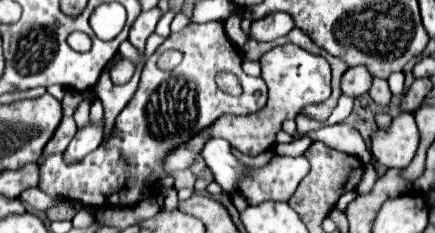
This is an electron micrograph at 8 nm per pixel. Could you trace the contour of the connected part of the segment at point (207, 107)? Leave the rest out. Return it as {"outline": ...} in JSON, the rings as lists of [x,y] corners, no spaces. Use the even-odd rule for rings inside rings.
{"outline":[[[222,22],[190,24],[182,32],[170,34],[166,38],[166,42],[162,46],[158,46],[158,50],[146,60],[146,66],[144,66],[142,76],[140,76],[138,90],[134,92],[132,100],[124,106],[124,110],[116,116],[116,122],[114,122],[114,128],[112,128],[112,134],[110,134],[108,142],[100,144],[94,152],[86,154],[80,162],[74,162],[74,164],[68,164],[64,160],[64,154],[46,156],[46,160],[40,164],[40,180],[38,180],[36,188],[40,188],[42,192],[46,192],[52,198],[76,200],[82,206],[84,206],[82,194],[90,196],[90,200],[94,196],[98,198],[98,194],[102,194],[108,204],[110,204],[110,198],[118,198],[114,202],[116,204],[126,204],[126,206],[138,206],[142,200],[152,198],[154,186],[166,176],[164,160],[170,156],[170,152],[174,152],[178,146],[186,144],[192,136],[196,136],[204,128],[212,126],[214,120],[218,120],[220,116],[224,116],[224,114],[246,116],[246,114],[258,112],[266,104],[266,84],[264,84],[264,80],[246,76],[240,68],[240,60],[242,58],[238,54],[238,48],[226,38]],[[168,48],[180,50],[184,54],[184,58],[182,58],[180,66],[176,66],[172,72],[162,72],[156,66],[156,60],[158,60],[158,54],[162,54]],[[220,72],[232,72],[232,74],[238,76],[240,86],[242,86],[240,96],[230,96],[230,94],[222,92],[216,86],[216,74],[220,74]]]}

